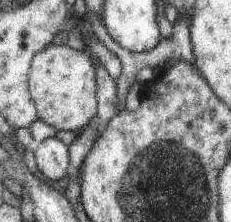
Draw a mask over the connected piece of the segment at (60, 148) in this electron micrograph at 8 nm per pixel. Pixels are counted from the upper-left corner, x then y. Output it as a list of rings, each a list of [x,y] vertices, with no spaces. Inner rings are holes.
[[[46,138],[33,147],[34,161],[41,176],[61,179],[69,163],[69,147],[56,138]]]

